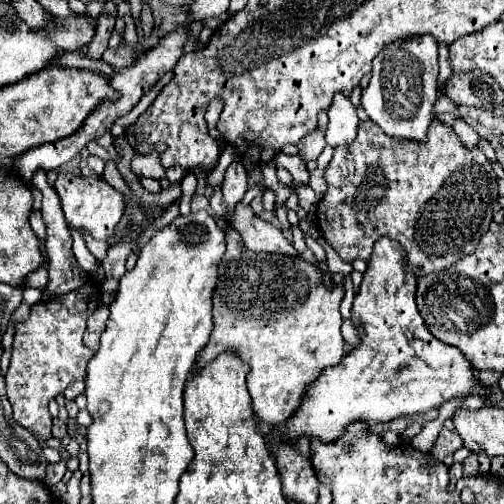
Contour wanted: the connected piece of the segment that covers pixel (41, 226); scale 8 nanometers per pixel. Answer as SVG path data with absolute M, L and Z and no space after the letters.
M33 212L31 214L31 228L33 228L33 232L37 234L39 240L45 240L47 230L45 230L45 222L43 222L43 218L41 218L39 212Z

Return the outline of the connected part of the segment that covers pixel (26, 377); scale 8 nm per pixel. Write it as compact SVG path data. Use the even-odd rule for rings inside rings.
M95 280L69 294L51 296L31 306L27 322L15 324L15 342L11 348L11 364L5 374L7 398L13 406L13 418L39 440L51 436L49 402L63 394L65 388L77 380L85 380L87 362L93 358L93 350L83 344L83 332L87 318L101 306L101 286Z

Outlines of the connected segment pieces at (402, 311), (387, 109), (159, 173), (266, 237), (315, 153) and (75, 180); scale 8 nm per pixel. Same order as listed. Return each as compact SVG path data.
M379 238L351 308L351 322L357 334L361 328L361 344L347 352L337 366L325 368L307 386L293 418L273 426L265 434L269 448L273 448L275 440L297 444L301 436L329 444L337 442L357 420L373 428L375 424L389 424L401 416L425 416L459 396L481 396L483 400L493 396L491 386L475 378L475 368L465 354L427 330L415 302L415 288L417 278L405 266L405 250L399 242Z
M433 36L415 38L413 42L393 42L389 44L381 56L373 60L373 72L369 86L361 92L361 106L365 108L367 116L379 124L379 128L397 140L413 140L413 142L425 142L427 128L435 120L433 106L437 102L437 42Z
M157 146L155 152L151 154L135 154L133 162L131 162L131 170L137 174L137 176L143 176L143 178L155 178L155 180L161 180L165 178L165 168L159 164L159 152L163 152L165 146Z
M237 204L237 208L227 216L229 222L239 230L243 242L249 250L255 252L275 252L275 254L289 254L299 256L293 244L283 236L283 232L269 222L257 218L251 206Z
M313 130L313 134L307 134L307 136L299 142L299 154L297 154L297 156L299 156L303 162L317 160L325 146L327 146L325 134L323 134L321 130Z
M61 172L53 188L61 200L63 214L69 228L79 230L79 232L87 230L95 240L109 240L115 234L115 226L125 214L125 202L123 202L121 192L109 186L103 178L93 178L93 176L85 178L85 176Z

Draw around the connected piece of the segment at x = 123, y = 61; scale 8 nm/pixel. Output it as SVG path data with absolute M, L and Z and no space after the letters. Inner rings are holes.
M125 44L125 46L119 46L117 50L107 50L107 52L103 54L103 60L105 60L107 64L111 64L113 68L131 66L131 64L135 62L135 58L133 58L133 48L131 48L129 44Z

